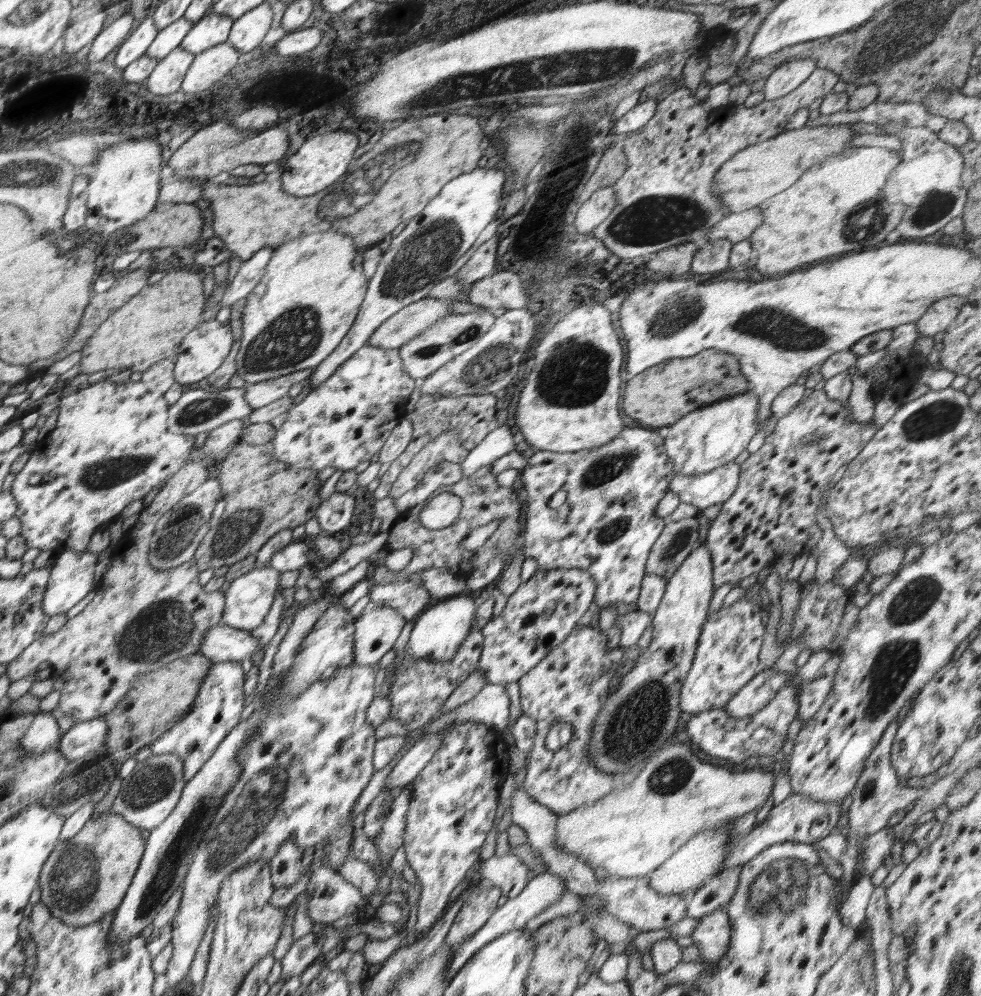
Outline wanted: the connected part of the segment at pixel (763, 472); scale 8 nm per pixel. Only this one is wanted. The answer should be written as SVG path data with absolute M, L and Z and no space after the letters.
M822 389L813 391L809 396L804 395L790 413L778 419L774 431L765 438L761 448L754 453L750 453L749 458L740 465L738 486L736 487L736 490L733 490L732 496L729 496L728 500L722 503L720 514L711 521L706 536L707 539L705 540L705 545L710 551L713 564L714 590L724 586L724 584L730 584L731 582L740 583L746 576L760 572L764 566L771 566L778 557L784 556L785 554L795 554L798 557L804 552L809 553L811 548L821 539L823 532L822 529L818 527L816 513L818 512L818 505L820 504L822 493L825 492L827 485L832 480L836 470L838 470L840 466L848 464L853 458L856 458L864 448L864 445L877 431L876 426L874 425L874 419L863 424L854 420L847 423L845 418L847 418L847 408L845 408L840 401L828 398L827 394Z

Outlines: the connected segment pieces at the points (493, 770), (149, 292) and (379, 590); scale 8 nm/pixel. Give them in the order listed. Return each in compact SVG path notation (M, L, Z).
M458 722L444 730L444 744L434 752L432 760L426 764L418 778L412 784L405 829L403 832L406 863L415 872L421 884L419 896L416 934L430 930L442 915L442 910L449 903L452 890L462 882L468 869L480 861L480 851L488 831L496 818L497 802L506 778L509 776L509 749L503 738L504 732L494 731L482 722Z
M186 269L166 274L157 284L144 287L128 308L116 311L116 316L96 332L96 340L88 348L82 347L80 373L92 375L98 370L108 371L112 366L114 374L132 370L136 364L142 364L144 373L159 360L175 356L179 344L200 324L204 304L202 272Z
M418 578L374 585L369 597L372 602L395 608L407 621L432 604L429 590Z

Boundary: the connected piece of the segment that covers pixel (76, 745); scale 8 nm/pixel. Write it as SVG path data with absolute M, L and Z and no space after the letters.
M104 716L85 722L75 724L62 742L58 742L61 746L61 752L68 761L75 762L84 757L89 752L95 752L104 747L108 736L108 725L104 721Z

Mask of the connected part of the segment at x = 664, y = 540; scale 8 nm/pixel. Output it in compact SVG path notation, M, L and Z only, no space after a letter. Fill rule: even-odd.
M695 517L678 520L678 522L667 519L663 531L655 540L649 552L646 564L645 574L661 576L666 582L677 568L686 560L686 557L694 550L698 544L698 520Z

